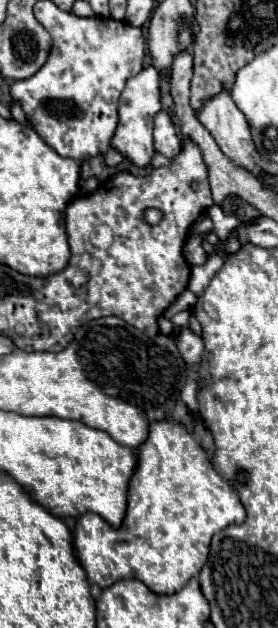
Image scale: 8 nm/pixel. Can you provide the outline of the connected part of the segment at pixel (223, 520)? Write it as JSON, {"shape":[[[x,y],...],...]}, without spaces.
{"shape":[[[155,422],[149,426],[149,438],[137,448],[137,470],[129,482],[129,508],[127,508],[127,516],[125,516],[125,524],[121,528],[111,528],[103,518],[99,518],[97,514],[85,514],[77,520],[77,526],[75,526],[75,548],[77,548],[77,554],[79,554],[79,562],[81,566],[85,568],[85,572],[89,574],[89,584],[97,584],[99,588],[107,588],[107,586],[113,586],[115,582],[119,580],[141,580],[151,592],[155,594],[175,594],[179,592],[193,576],[199,576],[203,564],[207,562],[207,556],[209,556],[209,544],[211,544],[211,538],[213,534],[217,534],[219,530],[227,528],[229,524],[241,524],[245,520],[245,514],[243,514],[243,504],[241,500],[237,498],[237,494],[231,490],[231,486],[215,472],[215,468],[211,466],[211,460],[209,460],[209,454],[193,440],[193,436],[187,432],[185,426],[181,424],[169,424],[169,422]]]}

